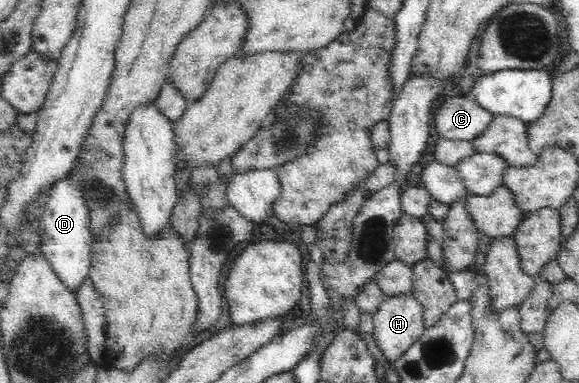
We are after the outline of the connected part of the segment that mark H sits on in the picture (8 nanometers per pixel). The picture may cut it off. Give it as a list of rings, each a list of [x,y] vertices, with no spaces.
[[[411,292],[385,298],[373,315],[373,336],[387,362],[395,362],[423,336],[423,307]]]

